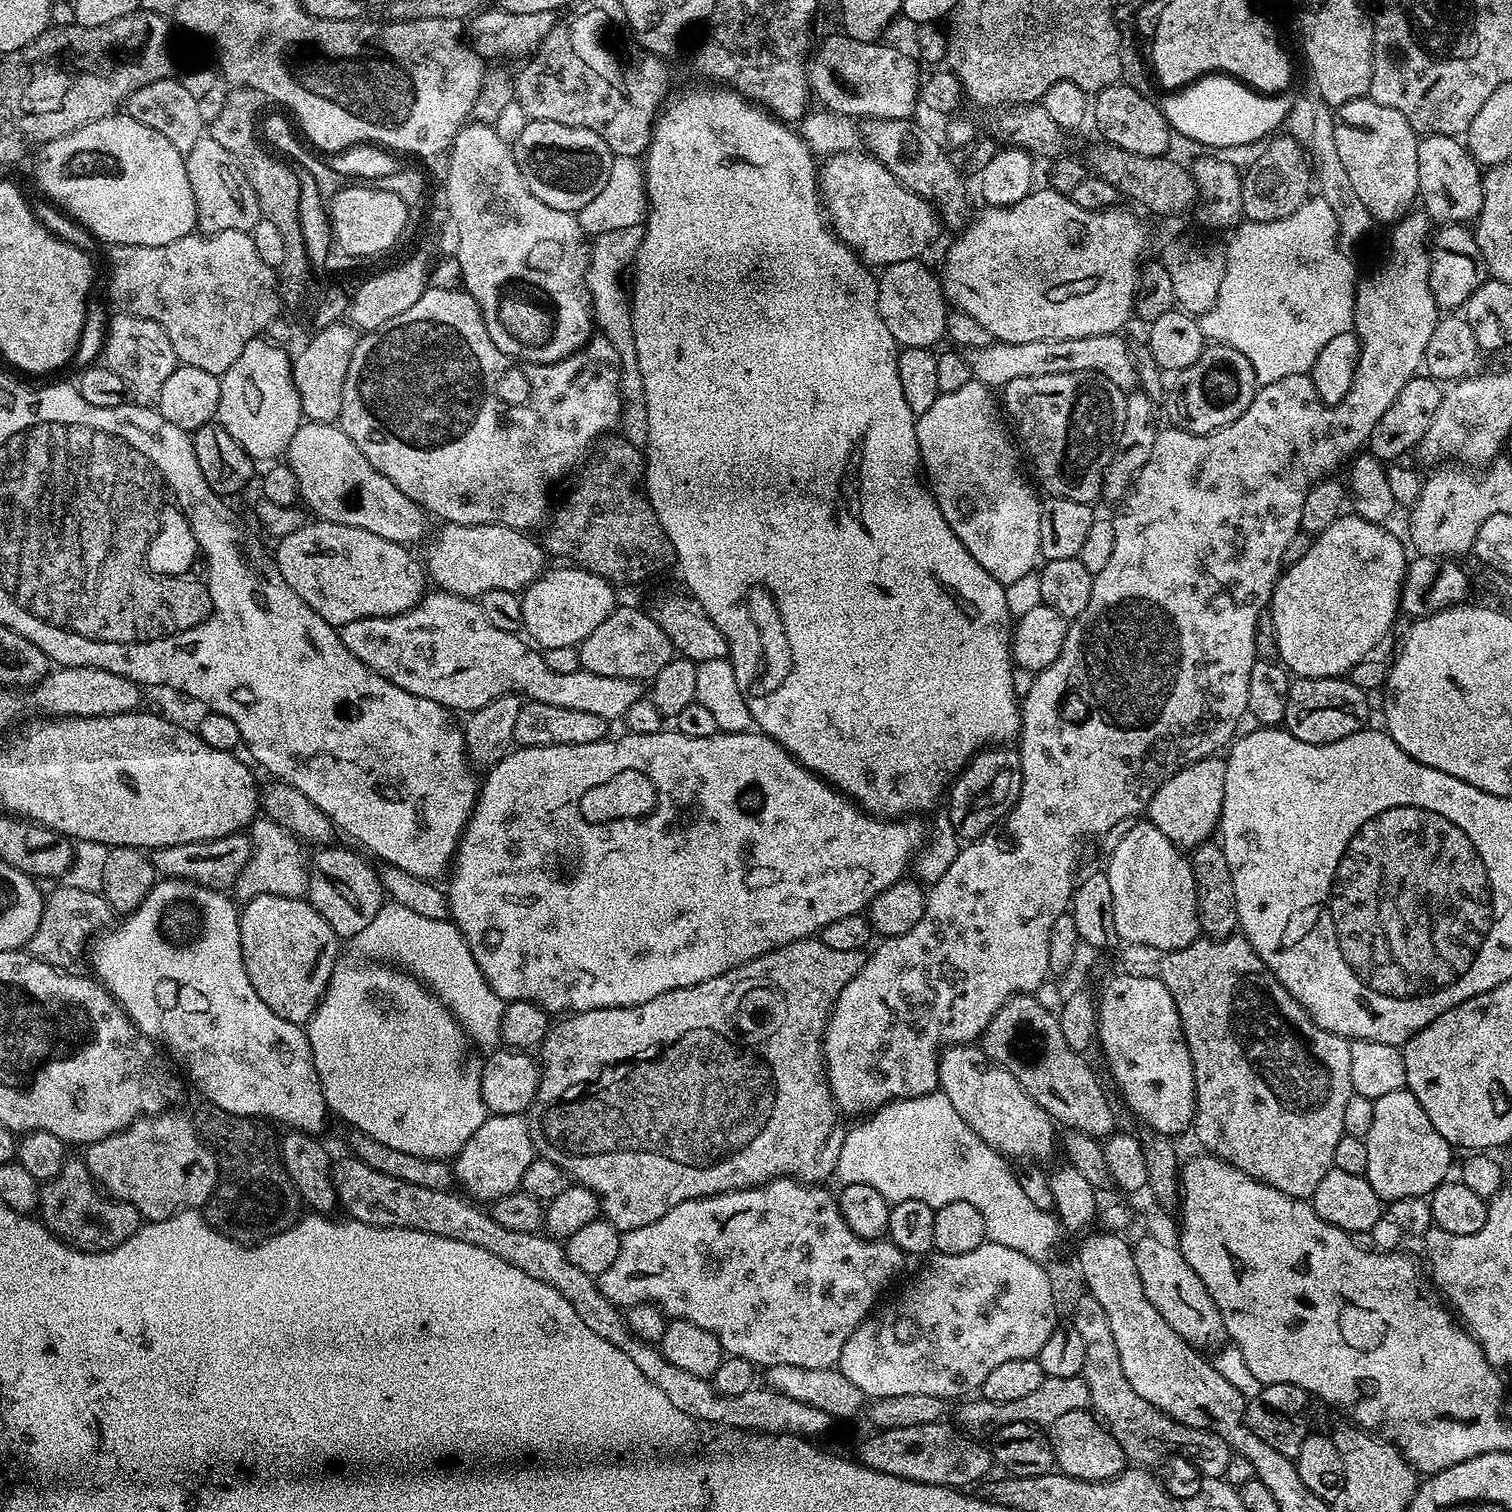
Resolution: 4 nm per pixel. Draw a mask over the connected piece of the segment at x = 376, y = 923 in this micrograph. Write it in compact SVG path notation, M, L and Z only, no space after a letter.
M384 902L374 914L374 920L354 936L354 942L357 950L364 955L361 957L399 966L423 982L460 1023L471 1043L473 1040L478 1047L487 1050L499 1043L505 1001L489 988L486 978L478 970L470 946L464 941L464 935L456 929L451 919L422 918L422 914L414 914L414 910L406 906Z

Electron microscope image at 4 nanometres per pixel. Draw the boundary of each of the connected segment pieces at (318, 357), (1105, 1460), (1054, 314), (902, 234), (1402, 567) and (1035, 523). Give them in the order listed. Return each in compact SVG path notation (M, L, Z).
M351 323L328 324L308 341L306 350L292 360L294 386L297 388L303 415L309 421L332 422L342 410L342 386L346 382L346 370L350 370L350 358L358 339L357 329Z
M1079 1408L1070 1410L1070 1414L1060 1415L1055 1422L1047 1425L1046 1435L1052 1447L1055 1467L1065 1476L1098 1482L1114 1478L1126 1467L1122 1446L1118 1446L1116 1439L1091 1411Z
M1049 186L1037 187L1021 201L1008 207L985 207L964 228L964 233L953 242L944 256L944 265L938 268L938 279L944 293L945 301L955 311L970 314L981 326L990 330L993 341L1001 344L1021 344L1022 342L1042 342L1042 338L1090 338L1098 334L1116 334L1120 327L1133 319L1137 291L1141 286L1142 261L1140 255L1148 244L1148 228L1132 212L1121 206L1105 208L1092 212L1088 208L1078 206L1072 201L1071 195L1056 192Z
M867 151L834 152L819 165L818 191L827 219L840 241L865 264L887 266L914 260L940 232L938 212L902 187L899 175Z
M1341 514L1337 516L1328 529L1313 539L1310 550L1306 550L1306 554L1302 558L1298 558L1298 562L1287 565L1286 571L1277 580L1276 588L1272 591L1270 609L1273 614L1274 630L1276 631L1278 650L1280 651L1278 660L1289 673L1310 680L1326 678L1327 676L1343 677L1352 668L1363 665L1363 660L1375 650L1376 643L1391 630L1392 623L1395 622L1396 616L1398 617L1400 612L1400 592L1404 588L1404 574L1408 571L1410 556L1404 553L1403 542L1394 533L1387 532L1383 528L1384 526L1383 523L1367 520L1355 514L1349 514L1349 516Z
M976 378L970 382L966 382L966 386L961 386L959 390L942 392L934 402L934 406L930 406L930 410L926 410L926 414L922 414L918 417L916 433L918 434L920 463L922 465L923 475L926 477L927 483L932 489L932 496L938 502L938 506L942 510L942 514L950 526L950 530L954 530L954 534L958 534L962 546L966 546L966 550L970 550L974 562L978 562L978 566L982 566L982 570L986 570L997 582L1007 586L1010 582L1018 582L1018 578L1022 578L1027 572L1033 571L1033 569L1037 567L1036 560L1039 561L1041 559L1040 509L1042 507L1042 500L1041 497L1036 497L1037 489L1035 487L1032 489L1031 486L1028 485L1028 480L1024 477L1023 470L1020 469L1021 453L1018 451L1018 448L1018 453L1016 453L1016 448L1012 445L1012 440L1008 437L1008 432L1004 429L1003 422L1000 421L1001 409L998 407L997 397L995 400L992 395L994 395L993 389Z

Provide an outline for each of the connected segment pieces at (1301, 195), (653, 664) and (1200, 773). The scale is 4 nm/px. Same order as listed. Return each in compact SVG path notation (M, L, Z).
M1290 136L1271 137L1266 148L1243 175L1242 202L1244 216L1251 222L1283 219L1294 213L1309 197L1312 188L1312 170L1305 151L1298 148Z
M617 606L606 618L606 622L601 622L594 631L587 636L578 646L580 653L580 666L583 671L590 674L602 674L607 680L638 680L641 682L650 682L658 674L658 670L662 670L662 666L666 666L666 662L670 662L674 655L672 640L666 634L666 630L662 630L662 626L658 626L655 615L643 612L640 608L623 608Z
M1219 755L1193 759L1191 762L1185 763L1179 772L1171 773L1164 781L1163 786L1152 796L1146 809L1147 819L1158 830L1162 830L1162 834L1166 834L1166 838L1170 838L1170 842L1174 842L1177 848L1181 850L1199 849L1204 841L1217 831L1220 823L1220 811L1224 805L1225 790L1226 763Z

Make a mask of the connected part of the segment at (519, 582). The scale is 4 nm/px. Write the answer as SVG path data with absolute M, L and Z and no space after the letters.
M445 523L443 525L444 529L441 530L440 533L437 534L436 537L432 540L432 545L428 548L428 564L426 560L426 572L430 577L431 583L432 580L437 589L443 590L445 592L453 592L454 594L458 594L459 596L466 596L469 598L479 598L483 595L484 592L488 590L508 590L515 593L519 593L521 590L528 587L529 584L532 583L533 580L536 579L537 576L540 575L541 572L545 571L546 563L544 564L544 560L546 561L546 553L541 547L539 543L536 544L531 540L531 535L525 534L519 528L508 528L504 524L450 524Z

